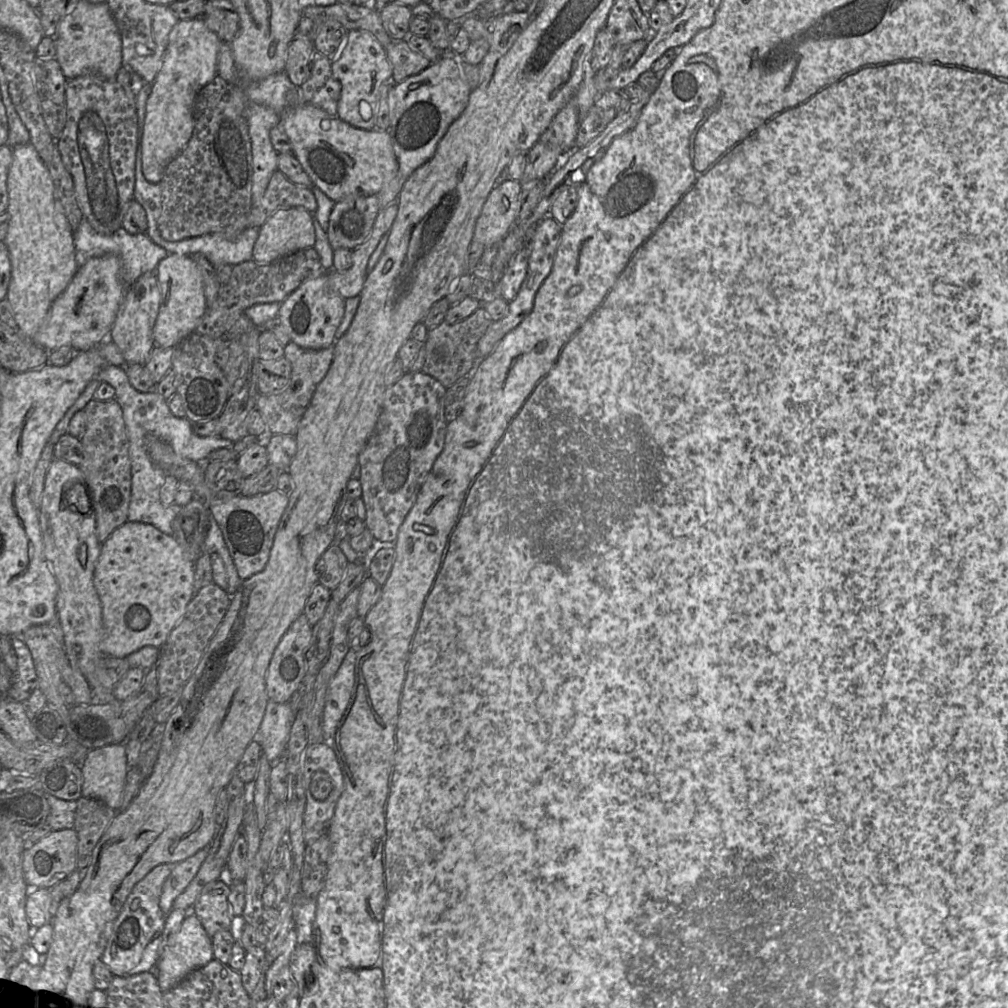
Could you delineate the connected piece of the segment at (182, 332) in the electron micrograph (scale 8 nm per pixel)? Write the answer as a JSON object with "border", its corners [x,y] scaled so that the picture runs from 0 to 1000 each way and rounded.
{"border":[[[167,251],[158,260],[154,272],[159,286],[159,304],[151,328],[152,338],[160,345],[174,345],[193,329],[205,309],[201,274],[190,255],[174,251]]]}

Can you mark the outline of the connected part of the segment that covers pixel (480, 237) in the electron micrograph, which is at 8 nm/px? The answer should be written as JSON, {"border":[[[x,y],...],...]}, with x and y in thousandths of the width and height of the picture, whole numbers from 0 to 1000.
{"border":[[[503,178],[491,185],[473,217],[468,239],[474,239],[480,245],[495,243],[512,222],[517,190],[516,180],[509,178]]]}

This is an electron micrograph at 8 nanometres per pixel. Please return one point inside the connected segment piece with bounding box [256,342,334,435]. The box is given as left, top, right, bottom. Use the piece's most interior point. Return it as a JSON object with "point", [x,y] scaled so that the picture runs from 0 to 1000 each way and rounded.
{"point":[280,409]}

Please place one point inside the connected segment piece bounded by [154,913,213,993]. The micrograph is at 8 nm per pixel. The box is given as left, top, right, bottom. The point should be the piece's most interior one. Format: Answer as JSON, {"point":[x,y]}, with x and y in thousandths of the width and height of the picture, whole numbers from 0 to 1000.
{"point":[188,940]}

